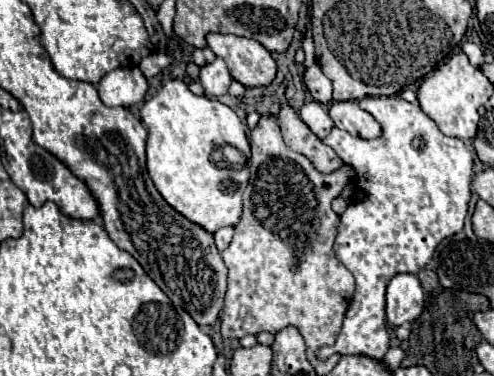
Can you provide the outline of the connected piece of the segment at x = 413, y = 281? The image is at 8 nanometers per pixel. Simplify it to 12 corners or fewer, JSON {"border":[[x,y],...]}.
{"border":[[414,274],[386,288],[386,318],[400,326],[420,316],[424,290]]}

